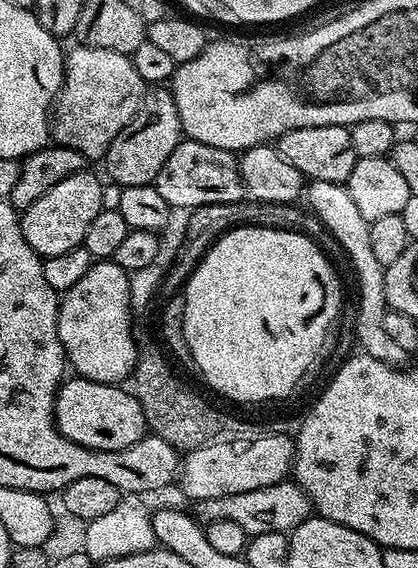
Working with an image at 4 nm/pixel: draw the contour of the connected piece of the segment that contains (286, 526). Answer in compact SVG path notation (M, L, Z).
M291 479L279 480L274 486L262 486L258 490L246 490L246 494L226 494L222 498L201 500L195 505L195 515L201 521L225 520L242 526L249 536L267 534L278 530L292 533L303 520L313 515L312 501L299 484Z

